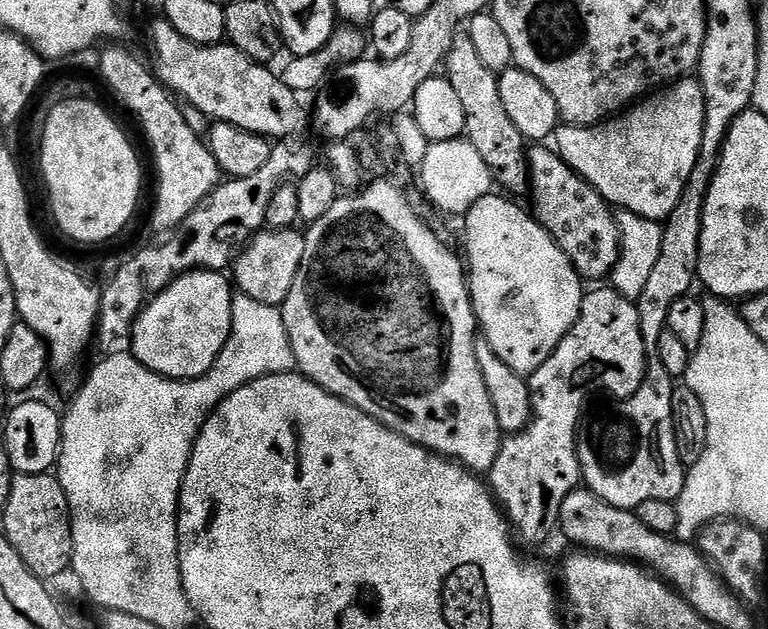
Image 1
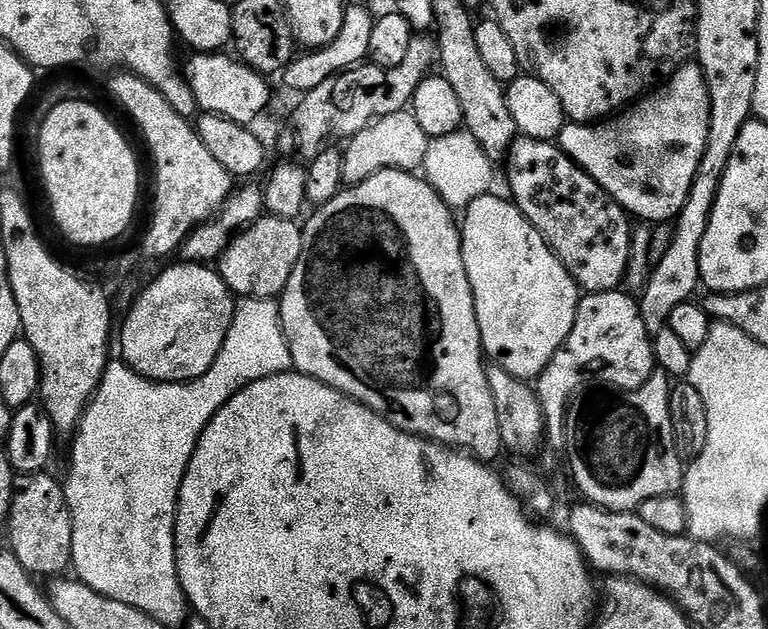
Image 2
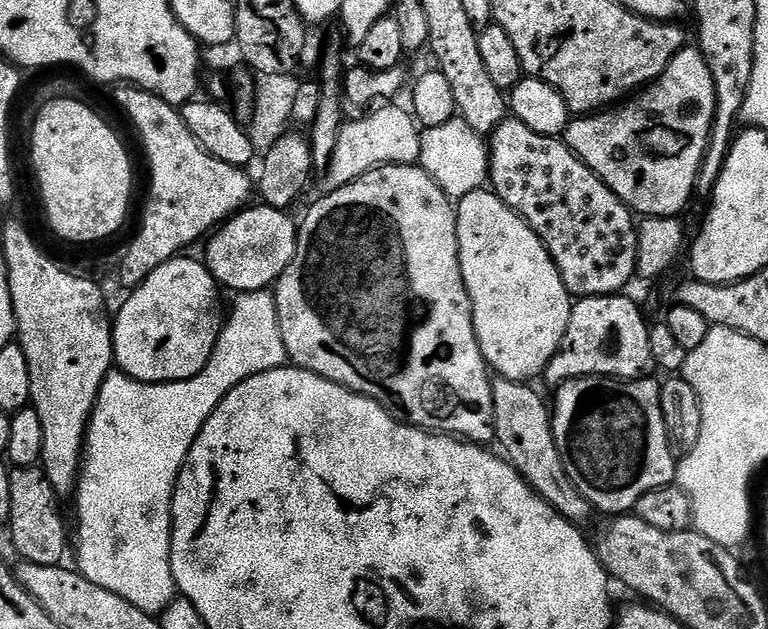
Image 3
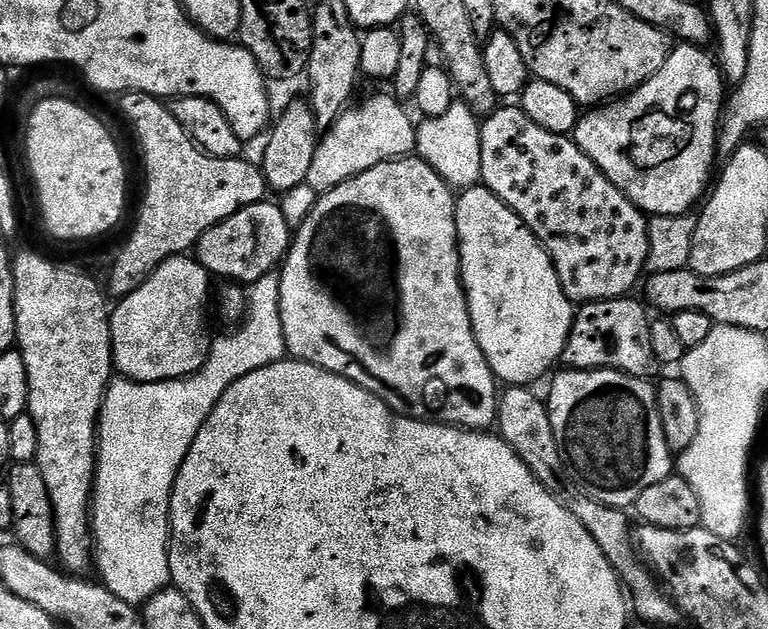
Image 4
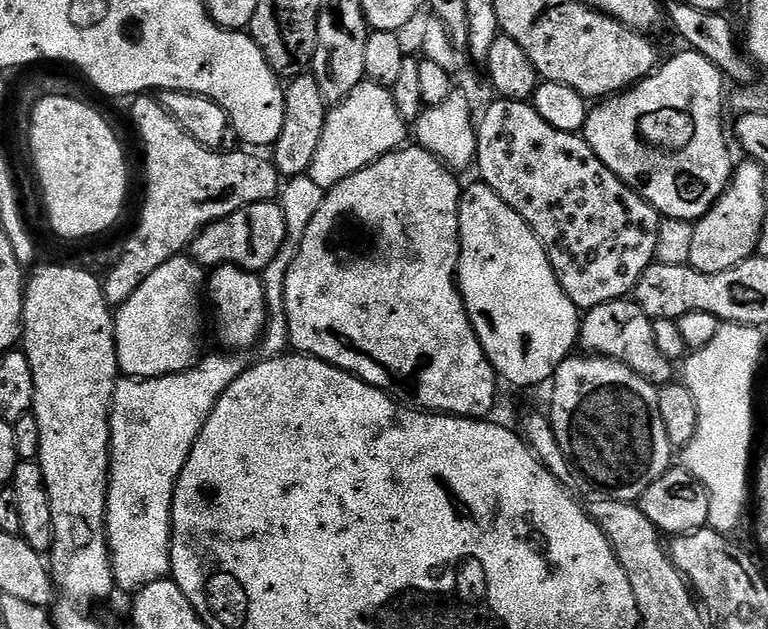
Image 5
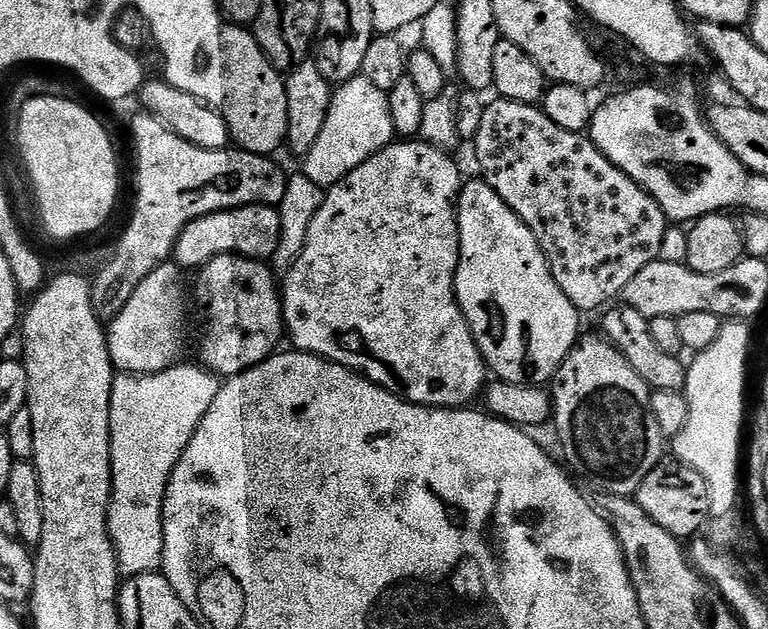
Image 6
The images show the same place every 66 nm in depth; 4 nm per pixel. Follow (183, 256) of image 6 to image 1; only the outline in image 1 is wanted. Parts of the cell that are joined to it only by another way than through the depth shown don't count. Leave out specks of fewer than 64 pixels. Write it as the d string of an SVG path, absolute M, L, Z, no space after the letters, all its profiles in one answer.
M290 228L261 230L244 245L234 261L235 287L243 295L254 298L254 302L266 302L266 306L280 308L290 294L290 286L294 286L303 253L304 237L299 231Z

